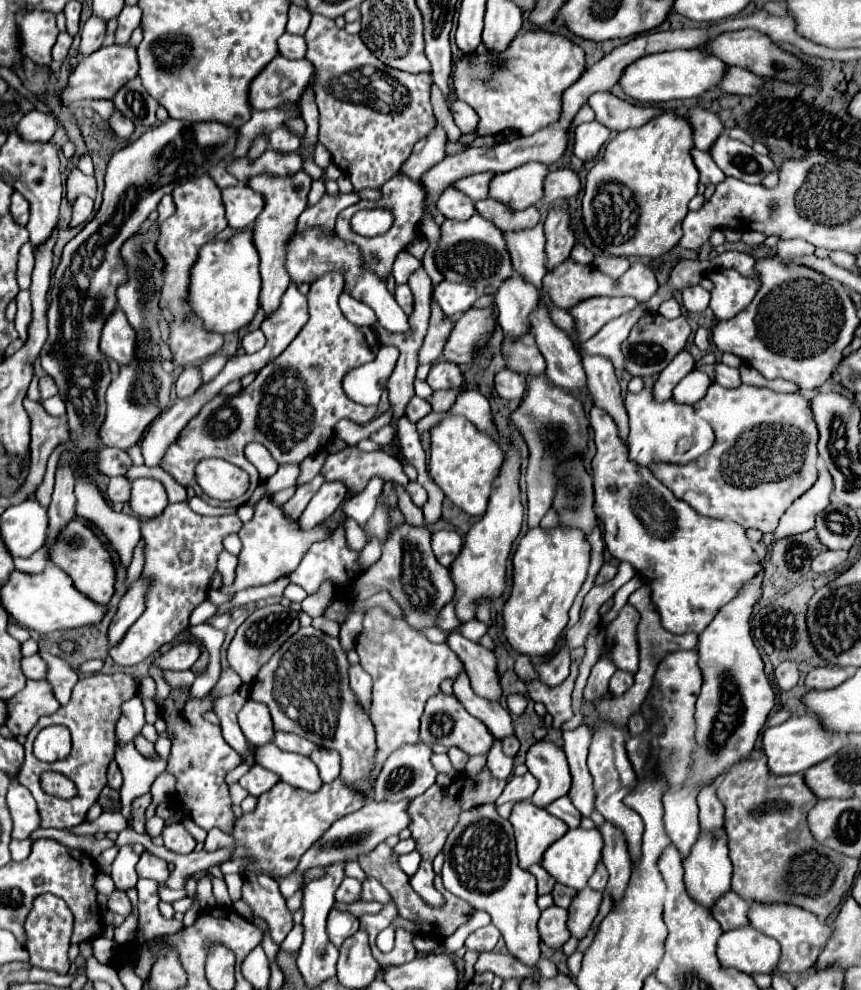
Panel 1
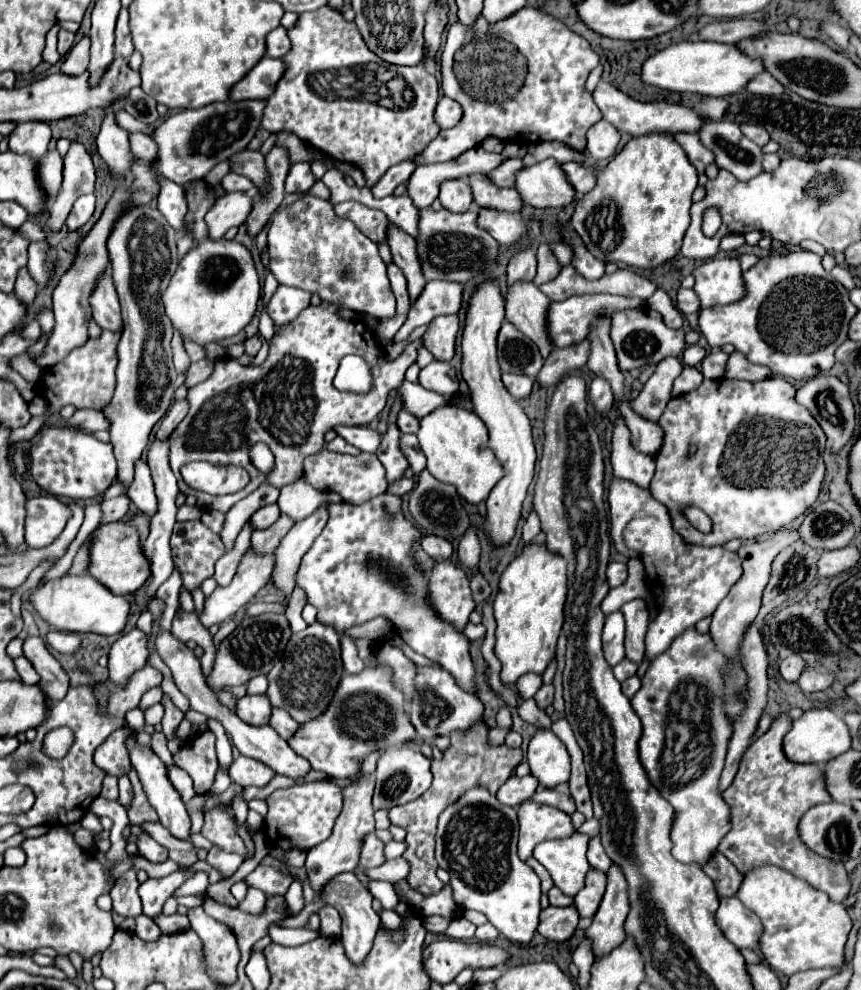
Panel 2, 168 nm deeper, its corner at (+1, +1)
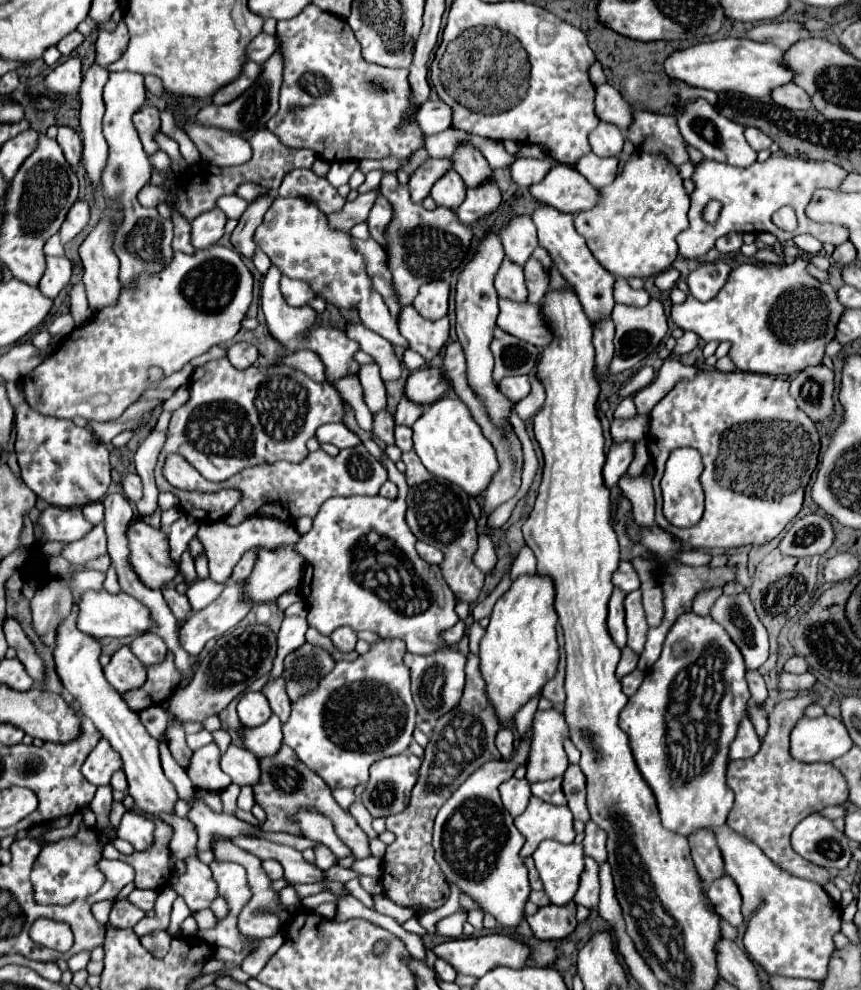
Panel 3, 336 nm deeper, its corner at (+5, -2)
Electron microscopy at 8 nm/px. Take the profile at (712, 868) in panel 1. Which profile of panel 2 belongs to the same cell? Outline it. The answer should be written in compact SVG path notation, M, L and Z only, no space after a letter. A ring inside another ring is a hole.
M688 628L688 632L680 634L666 652L658 654L650 662L650 668L642 678L642 688L632 698L632 708L642 720L642 736L638 742L640 762L652 786L672 804L678 816L670 832L674 842L672 856L678 862L694 862L700 866L704 866L716 854L720 840L730 830L730 812L716 788L724 766L726 746L732 734L728 720L724 720L724 712L720 712L720 700L716 700L716 688L720 688L720 676L716 676L716 668L720 668L720 664L724 664L724 656L712 648L712 638Z

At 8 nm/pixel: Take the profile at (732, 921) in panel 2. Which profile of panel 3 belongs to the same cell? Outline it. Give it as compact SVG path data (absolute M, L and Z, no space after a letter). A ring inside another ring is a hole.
M722 875L718 877L706 891L706 895L710 897L710 901L714 903L716 911L726 919L730 921L734 927L738 927L742 923L742 913L740 913L740 907L742 907L742 899L740 899L740 893L738 893L738 887L734 883L734 879L730 875Z

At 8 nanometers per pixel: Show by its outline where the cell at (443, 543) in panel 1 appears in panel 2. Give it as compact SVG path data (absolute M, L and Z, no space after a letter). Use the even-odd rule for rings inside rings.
M424 536L422 548L424 548L424 552L426 552L434 562L450 560L450 556L452 556L452 552L454 552L452 542L446 540L446 538L440 538L440 536Z

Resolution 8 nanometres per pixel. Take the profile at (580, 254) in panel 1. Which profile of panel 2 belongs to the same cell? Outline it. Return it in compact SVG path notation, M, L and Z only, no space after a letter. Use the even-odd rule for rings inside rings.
M562 242L552 244L552 248L554 248L554 254L556 254L556 258L558 258L558 262L560 262L562 266L572 264L572 248L568 248L568 246L562 244Z

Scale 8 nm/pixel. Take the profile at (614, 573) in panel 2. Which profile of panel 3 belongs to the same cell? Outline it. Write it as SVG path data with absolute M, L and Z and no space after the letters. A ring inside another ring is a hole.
M622 561L620 567L618 567L618 571L616 571L616 575L612 579L614 579L614 585L620 587L622 591L626 591L626 593L630 593L630 591L634 591L634 589L640 587L638 573L634 571L634 567L632 567L630 561Z

